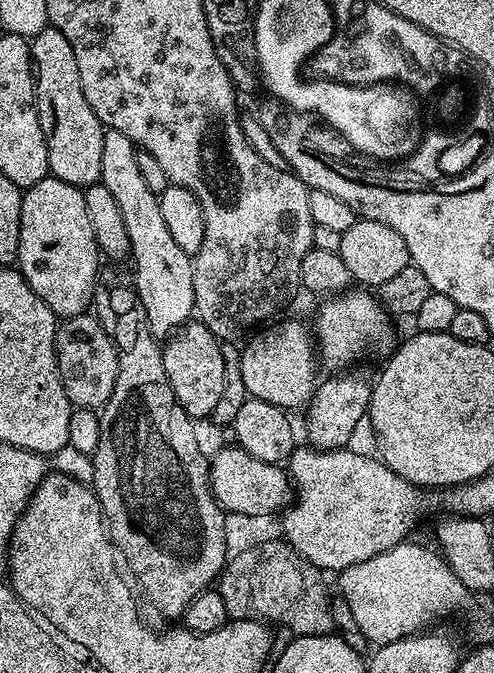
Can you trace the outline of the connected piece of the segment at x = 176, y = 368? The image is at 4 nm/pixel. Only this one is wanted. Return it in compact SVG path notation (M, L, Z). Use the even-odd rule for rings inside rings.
M189 322L163 345L163 350L166 378L170 382L170 390L174 390L178 406L182 406L190 417L211 417L224 389L224 349L221 341L204 324Z

